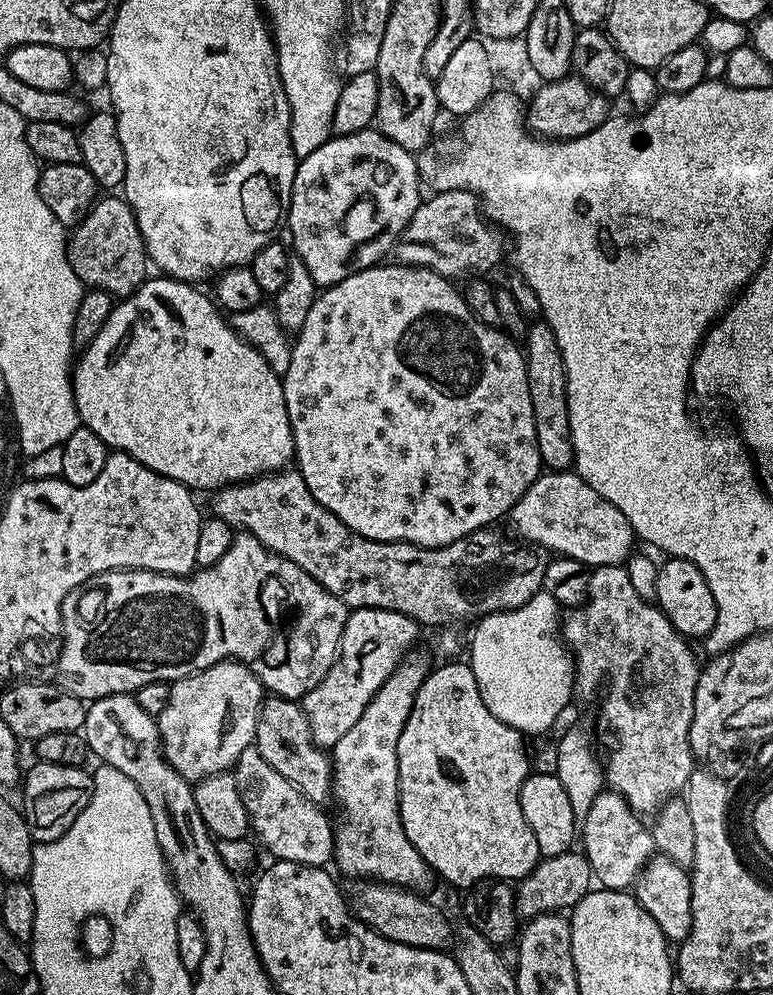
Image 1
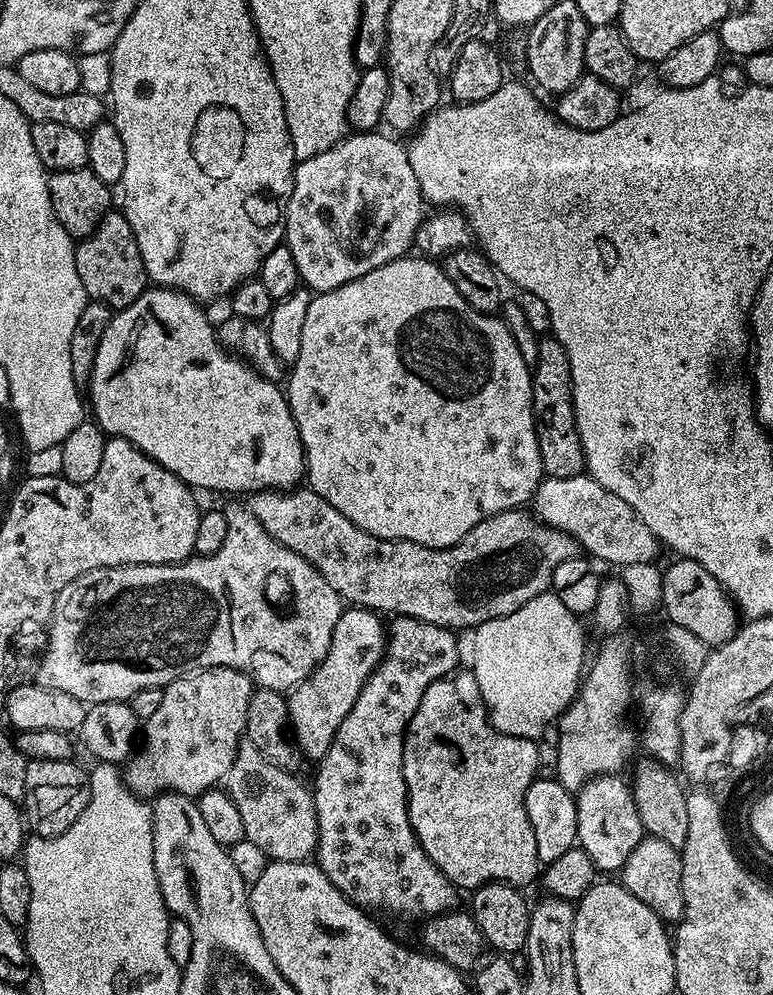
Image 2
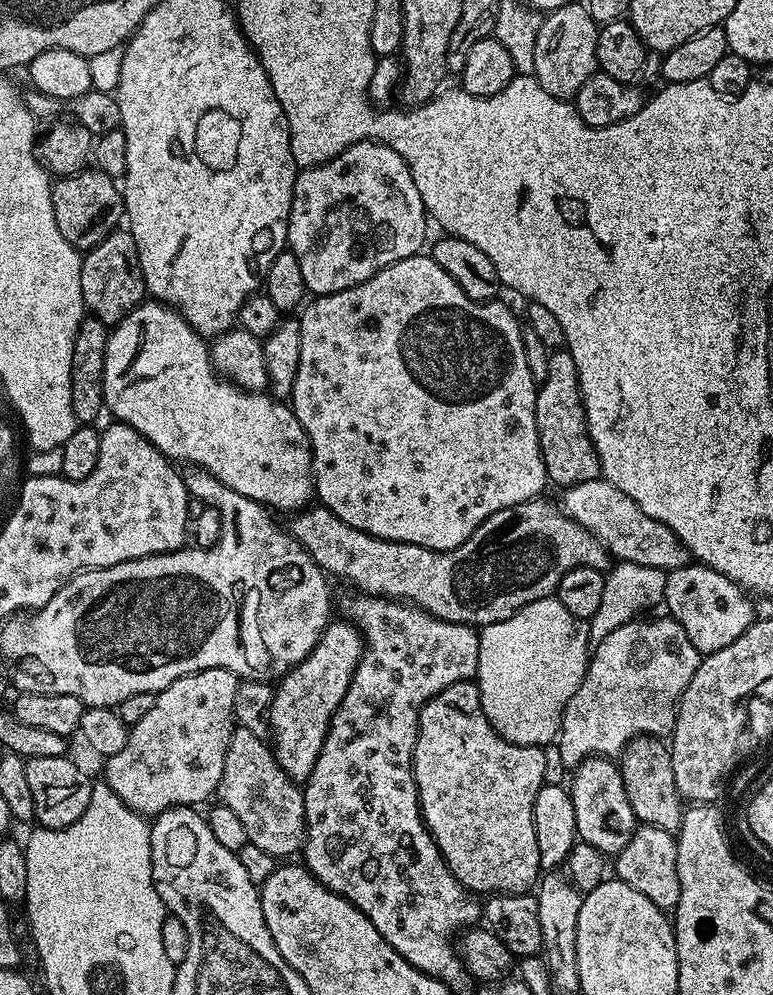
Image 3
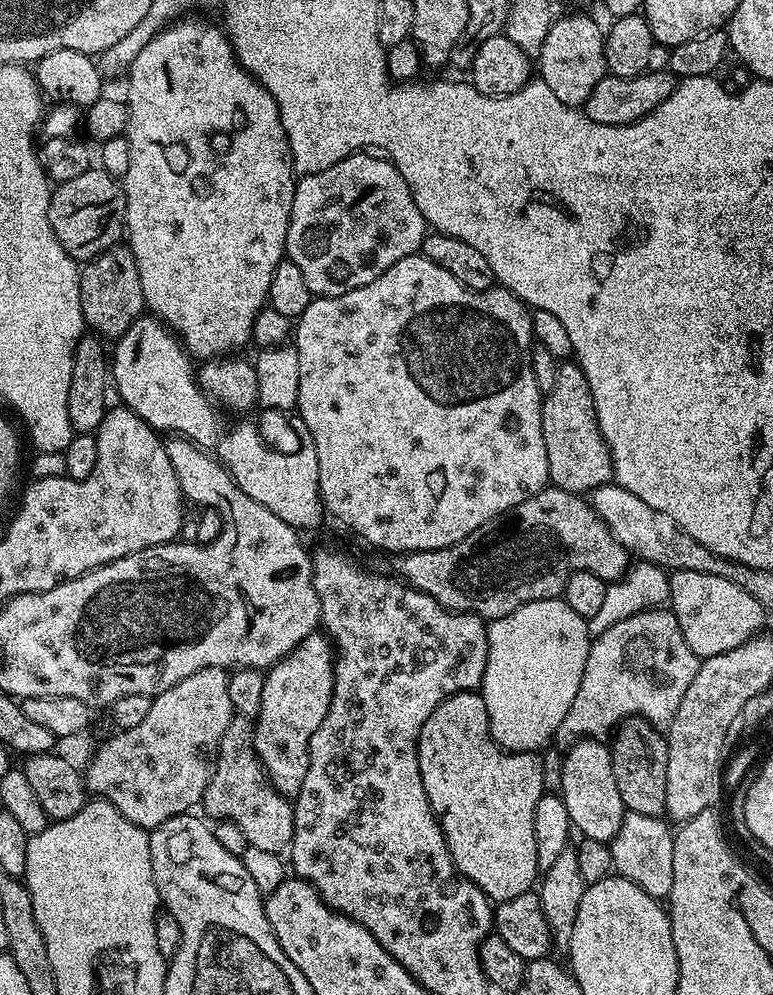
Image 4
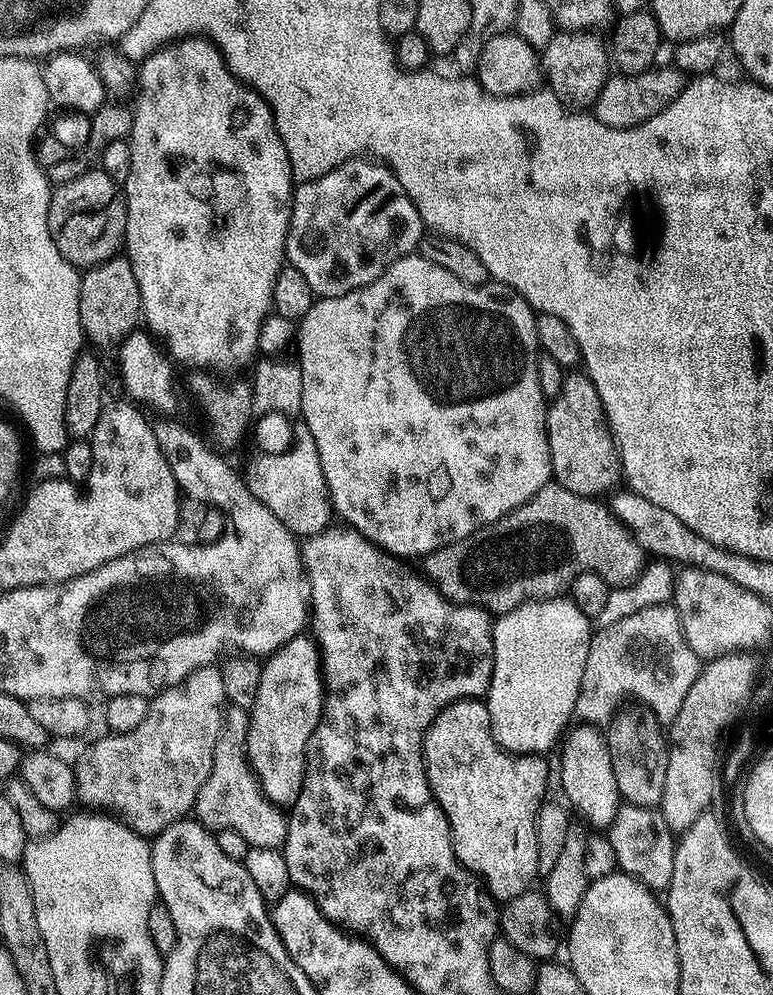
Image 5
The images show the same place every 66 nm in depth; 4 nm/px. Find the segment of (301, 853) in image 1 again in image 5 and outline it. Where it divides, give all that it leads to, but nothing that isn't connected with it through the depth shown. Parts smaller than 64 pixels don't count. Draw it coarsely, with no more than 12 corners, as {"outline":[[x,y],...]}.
{"outline":[[229,707],[195,819],[283,849],[285,809],[248,760],[248,717]]}

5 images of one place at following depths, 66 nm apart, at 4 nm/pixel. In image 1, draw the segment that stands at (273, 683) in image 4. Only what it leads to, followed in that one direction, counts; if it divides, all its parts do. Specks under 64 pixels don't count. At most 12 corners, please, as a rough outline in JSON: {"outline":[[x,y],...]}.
{"outline":[[349,611],[334,666],[302,707],[331,750],[413,651],[421,625]]}

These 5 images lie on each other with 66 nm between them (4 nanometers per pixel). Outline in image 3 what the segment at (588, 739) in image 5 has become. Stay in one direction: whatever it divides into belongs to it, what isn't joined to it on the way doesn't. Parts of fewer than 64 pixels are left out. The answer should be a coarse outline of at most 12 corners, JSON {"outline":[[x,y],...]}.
{"outline":[[619,767],[571,773],[576,835],[615,858],[638,827]]}

